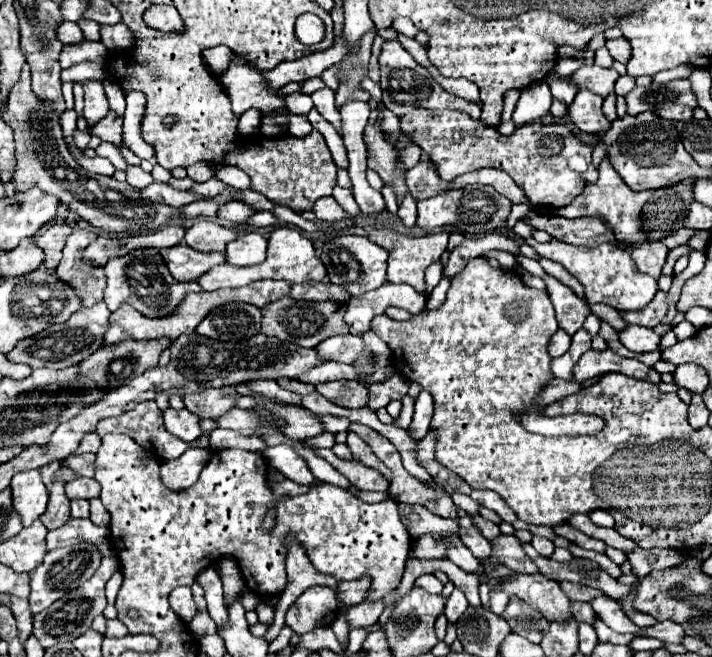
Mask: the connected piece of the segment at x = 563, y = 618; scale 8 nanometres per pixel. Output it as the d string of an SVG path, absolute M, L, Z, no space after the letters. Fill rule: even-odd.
M517 573L513 579L501 579L503 585L491 591L491 611L496 615L503 613L511 595L521 597L533 609L545 615L549 623L567 623L573 619L571 601L561 591L559 583L547 579L545 575L521 575Z

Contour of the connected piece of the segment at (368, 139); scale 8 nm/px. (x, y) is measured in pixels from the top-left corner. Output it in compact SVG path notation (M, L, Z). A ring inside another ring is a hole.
M377 123L368 124L365 127L365 145L367 145L367 167L375 169L385 183L391 183L395 187L397 199L401 203L401 199L407 193L407 185L403 177L405 171L399 169L397 151L391 143L387 143Z

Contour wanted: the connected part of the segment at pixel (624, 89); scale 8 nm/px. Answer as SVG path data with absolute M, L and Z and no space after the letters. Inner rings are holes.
M625 75L625 77L619 77L619 79L617 79L617 83L615 83L615 93L617 93L617 95L627 95L633 87L635 87L635 77Z

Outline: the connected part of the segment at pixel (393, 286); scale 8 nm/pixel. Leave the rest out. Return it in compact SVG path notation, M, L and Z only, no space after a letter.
M383 283L379 289L367 291L359 297L347 301L345 321L351 327L353 335L363 335L371 329L373 317L385 313L387 307L399 307L413 313L419 313L425 307L425 295L417 293L407 283Z

